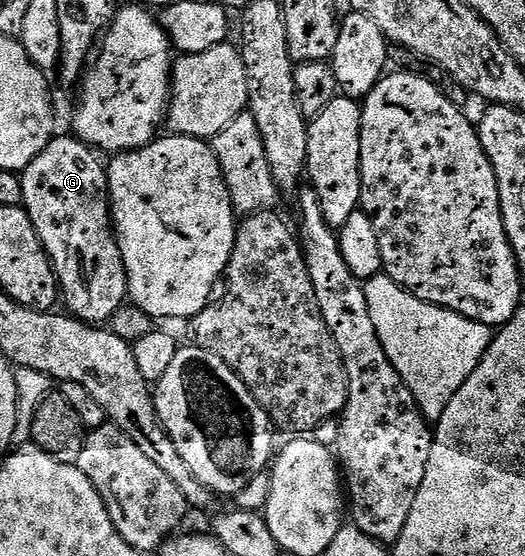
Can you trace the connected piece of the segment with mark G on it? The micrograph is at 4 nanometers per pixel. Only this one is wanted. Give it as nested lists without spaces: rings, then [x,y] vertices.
[[[54,134],[52,141],[20,172],[22,204],[25,212],[39,233],[39,241],[53,262],[57,274],[57,286],[66,303],[68,314],[82,323],[108,324],[115,309],[126,306],[129,282],[123,265],[121,250],[117,244],[117,232],[113,230],[113,216],[109,209],[109,173],[102,156],[89,144],[72,134]]]

